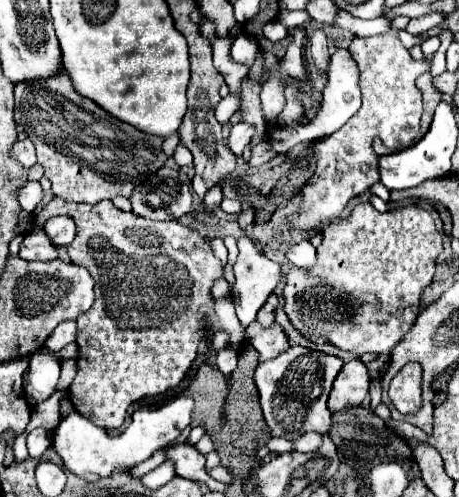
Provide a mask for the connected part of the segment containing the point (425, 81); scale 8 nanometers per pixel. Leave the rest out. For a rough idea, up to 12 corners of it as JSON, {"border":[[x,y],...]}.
{"border":[[429,73],[417,79],[423,96],[419,134],[431,125],[441,93],[433,87]]}

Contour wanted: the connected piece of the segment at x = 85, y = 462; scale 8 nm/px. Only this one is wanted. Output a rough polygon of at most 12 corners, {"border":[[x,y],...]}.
{"border":[[193,399],[139,409],[121,435],[81,413],[63,417],[53,445],[87,481],[139,465],[189,425]]}

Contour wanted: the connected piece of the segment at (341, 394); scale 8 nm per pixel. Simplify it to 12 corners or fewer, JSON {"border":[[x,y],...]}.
{"border":[[343,365],[329,395],[329,411],[359,407],[369,393],[367,367]]}

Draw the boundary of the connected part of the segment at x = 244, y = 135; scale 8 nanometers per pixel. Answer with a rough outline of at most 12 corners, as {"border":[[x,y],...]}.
{"border":[[237,123],[229,135],[229,149],[241,155],[251,143],[255,127]]}

